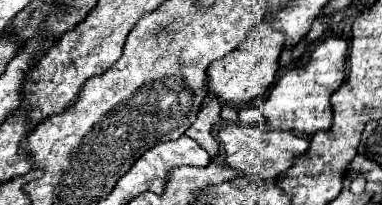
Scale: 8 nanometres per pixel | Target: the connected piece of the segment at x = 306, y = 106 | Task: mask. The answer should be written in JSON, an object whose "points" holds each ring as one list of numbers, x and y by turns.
{"points":[[328,37,310,53,308,65,300,69,290,69,276,81,268,99,262,105,266,117,266,129,296,131,302,135,314,135,318,131,328,131,332,125,332,105,330,97,346,83,346,41,340,37]]}

